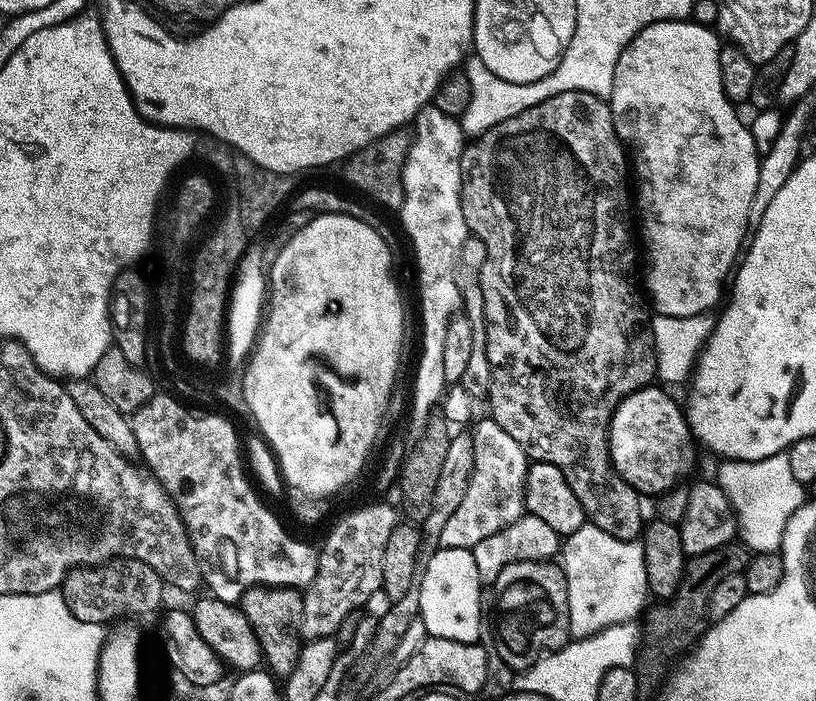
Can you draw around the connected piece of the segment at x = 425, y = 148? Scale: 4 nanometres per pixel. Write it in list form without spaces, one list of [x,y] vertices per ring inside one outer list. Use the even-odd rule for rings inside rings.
[[[435,106],[423,108],[418,113],[415,128],[402,170],[404,204],[399,208],[398,216],[416,251],[416,272],[420,275],[418,316],[428,316],[428,324],[440,328],[444,320],[452,321],[462,304],[456,273],[460,267],[460,251],[470,234],[470,220],[464,215],[460,201],[464,190],[460,159],[466,147],[466,137],[461,121],[447,116]]]

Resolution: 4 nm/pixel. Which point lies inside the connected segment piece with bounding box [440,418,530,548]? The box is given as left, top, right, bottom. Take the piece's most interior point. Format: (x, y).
(494, 497)

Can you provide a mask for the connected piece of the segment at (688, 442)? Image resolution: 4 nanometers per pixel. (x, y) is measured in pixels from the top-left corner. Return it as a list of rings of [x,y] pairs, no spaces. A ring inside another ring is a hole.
[[[649,386],[639,388],[630,394],[614,410],[612,421],[608,427],[608,449],[614,470],[633,488],[641,497],[659,498],[669,489],[679,485],[680,480],[692,468],[692,444],[694,437],[688,427],[688,417],[685,409],[676,405],[676,400],[663,387]]]

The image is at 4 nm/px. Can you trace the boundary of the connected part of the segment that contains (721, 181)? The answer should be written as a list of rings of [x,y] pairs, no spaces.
[[[691,19],[663,20],[643,28],[624,47],[622,54],[618,58],[618,66],[614,66],[614,86],[610,97],[612,117],[614,118],[616,133],[620,135],[621,141],[627,145],[631,155],[634,157],[634,204],[638,209],[639,231],[640,228],[644,231],[642,252],[643,255],[644,252],[648,255],[648,288],[646,284],[646,292],[650,297],[651,307],[662,316],[686,318],[694,314],[712,312],[715,309],[715,304],[718,303],[717,305],[719,305],[721,303],[726,281],[729,279],[730,273],[733,271],[734,265],[745,247],[746,237],[750,232],[747,219],[749,217],[750,202],[753,201],[754,192],[758,186],[759,166],[762,156],[754,146],[751,127],[745,121],[744,124],[740,121],[740,116],[736,113],[739,112],[737,105],[728,100],[722,90],[722,74],[720,73],[722,40],[720,41],[719,39],[721,40],[721,37],[711,27],[695,23]]]

